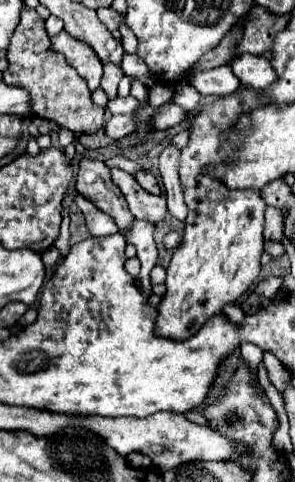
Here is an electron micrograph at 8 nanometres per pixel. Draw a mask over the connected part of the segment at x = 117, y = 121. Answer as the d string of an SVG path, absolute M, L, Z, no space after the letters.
M131 113L131 115L113 115L113 117L105 123L105 135L117 141L117 139L133 133L135 123L133 123L131 117L133 117L133 113Z

